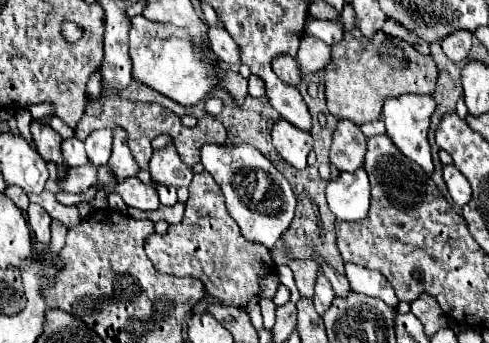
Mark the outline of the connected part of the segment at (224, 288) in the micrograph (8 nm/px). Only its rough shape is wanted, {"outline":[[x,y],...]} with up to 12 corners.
{"outline":[[207,171],[183,221],[153,233],[157,271],[197,277],[223,305],[247,305],[275,267],[225,211]]}

